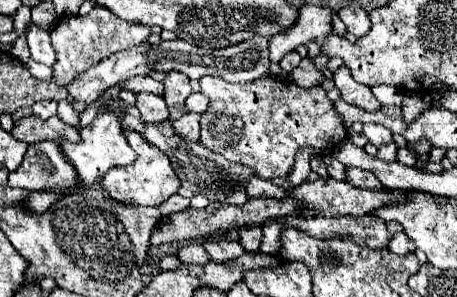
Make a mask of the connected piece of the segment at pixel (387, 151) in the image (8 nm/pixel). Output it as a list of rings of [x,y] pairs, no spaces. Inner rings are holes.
[[[394,142],[384,144],[384,146],[380,146],[380,148],[378,148],[378,158],[380,158],[380,160],[388,160],[388,162],[392,162],[392,160],[396,160],[396,158],[398,158],[396,150],[398,150],[398,146],[396,146]]]

